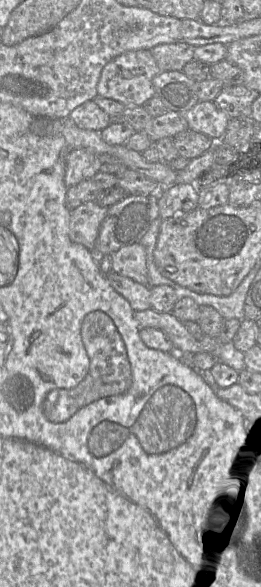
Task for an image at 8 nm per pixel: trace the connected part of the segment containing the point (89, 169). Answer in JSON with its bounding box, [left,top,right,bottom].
[64,148,99,188]

